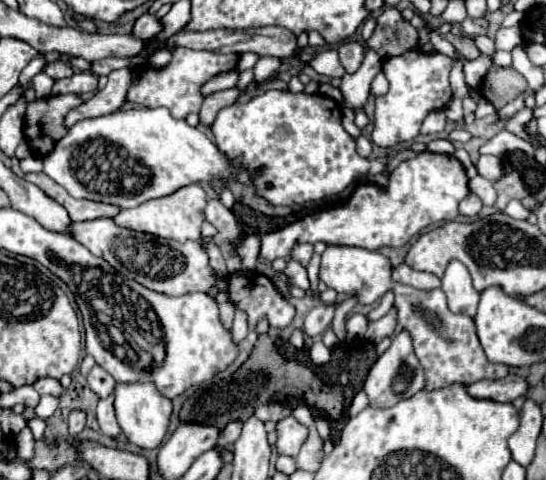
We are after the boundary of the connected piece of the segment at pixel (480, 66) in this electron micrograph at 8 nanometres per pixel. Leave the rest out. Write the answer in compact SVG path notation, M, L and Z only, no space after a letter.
M481 54L476 61L464 61L464 73L466 73L468 85L478 87L490 67L491 59L485 54Z

